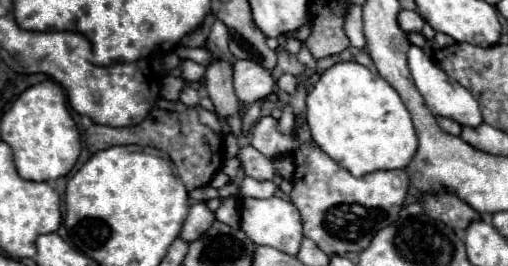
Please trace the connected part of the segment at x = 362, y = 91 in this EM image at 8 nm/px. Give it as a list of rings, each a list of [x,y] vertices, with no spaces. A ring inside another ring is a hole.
[[[337,62],[319,76],[317,84],[307,94],[305,116],[315,144],[335,162],[339,162],[339,166],[347,168],[355,176],[363,176],[375,170],[407,168],[407,164],[415,156],[417,136],[413,130],[411,116],[399,94],[395,94],[395,90],[379,74],[373,74],[357,62]]]

